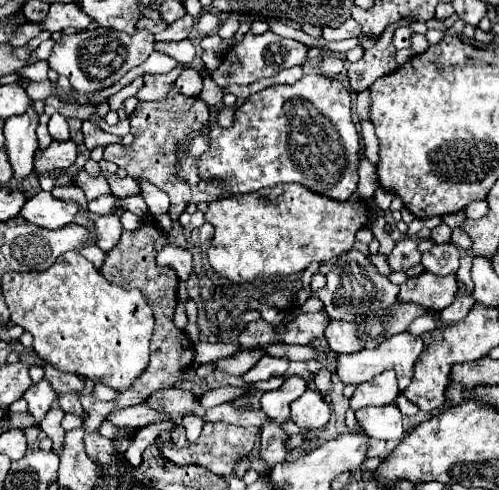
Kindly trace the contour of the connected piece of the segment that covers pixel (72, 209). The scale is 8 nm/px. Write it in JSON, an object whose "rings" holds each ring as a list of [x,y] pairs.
{"rings":[[[39,192],[33,198],[29,198],[21,210],[21,216],[41,228],[61,228],[75,220],[79,212],[77,202],[65,202],[55,198],[51,192]]]}

